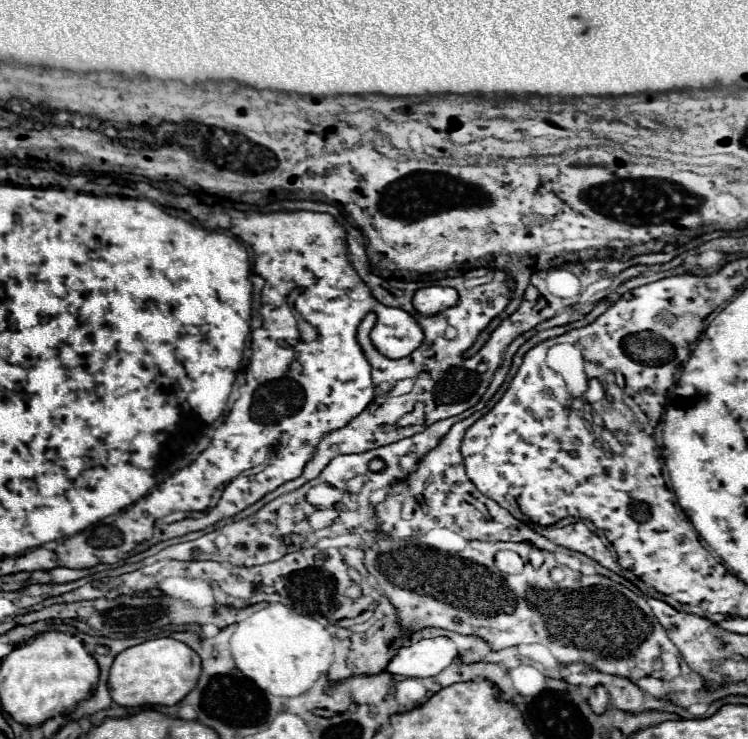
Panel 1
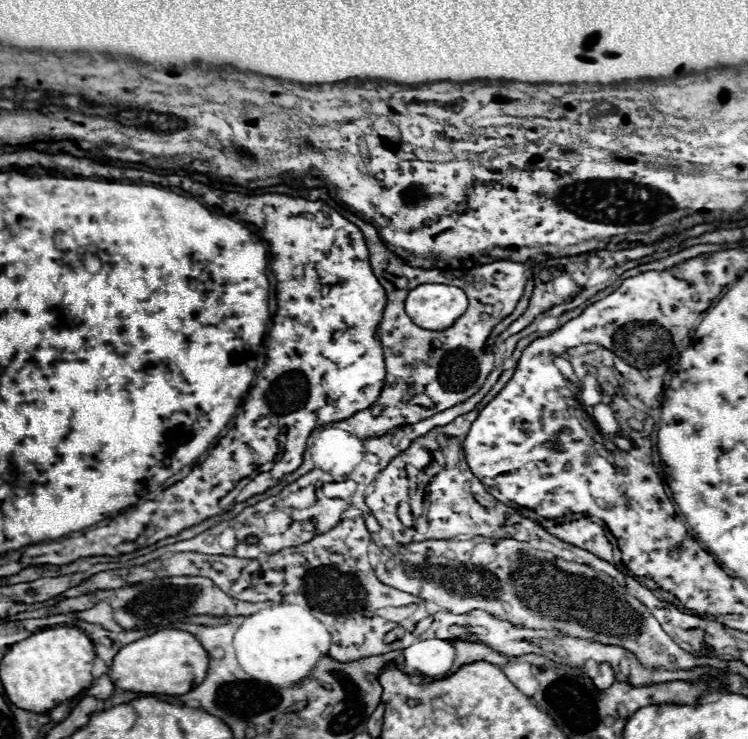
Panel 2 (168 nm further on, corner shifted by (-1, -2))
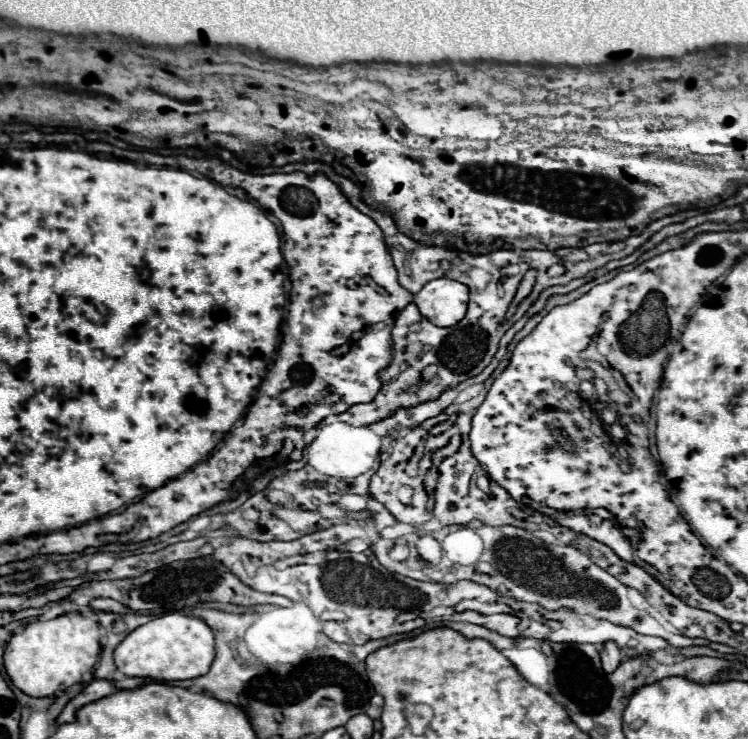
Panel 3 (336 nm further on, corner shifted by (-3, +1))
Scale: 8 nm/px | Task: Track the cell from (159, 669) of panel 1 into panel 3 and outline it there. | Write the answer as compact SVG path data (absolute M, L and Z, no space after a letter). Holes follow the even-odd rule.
M182 612L164 614L154 618L136 630L132 630L114 650L114 662L126 676L140 676L158 682L190 680L204 676L214 660L214 634L210 626Z

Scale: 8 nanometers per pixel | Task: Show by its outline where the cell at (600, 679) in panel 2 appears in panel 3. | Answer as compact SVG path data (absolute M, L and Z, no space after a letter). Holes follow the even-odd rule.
M604 642L600 646L600 658L602 658L602 668L606 672L614 672L614 668L618 668L618 664L622 662L622 654L616 642Z

